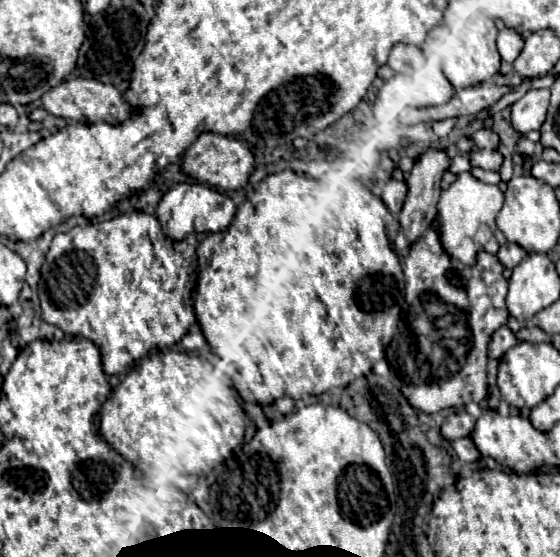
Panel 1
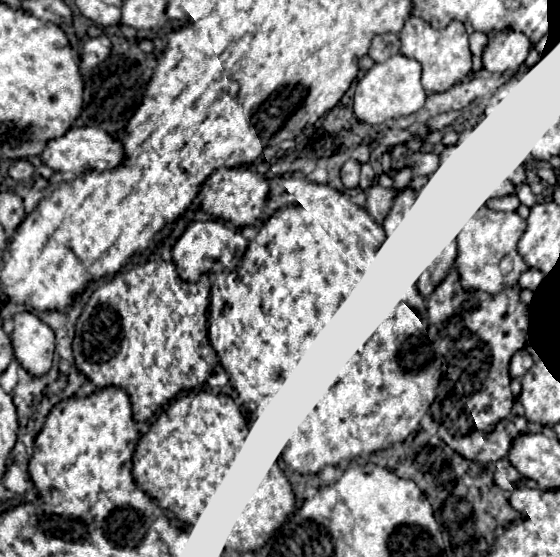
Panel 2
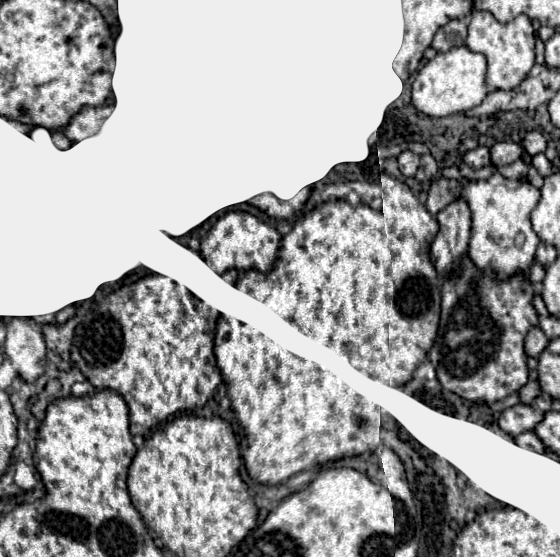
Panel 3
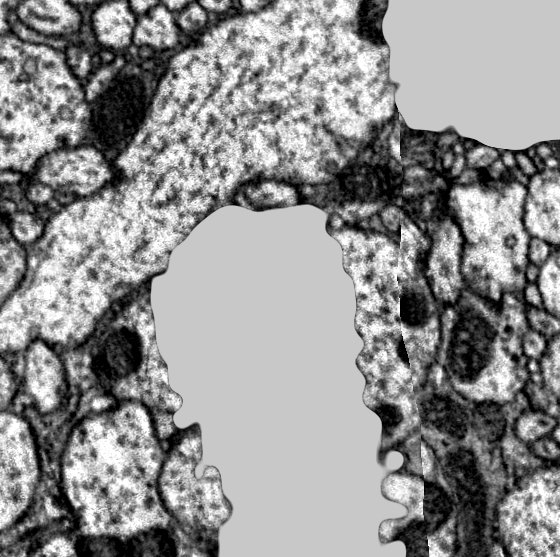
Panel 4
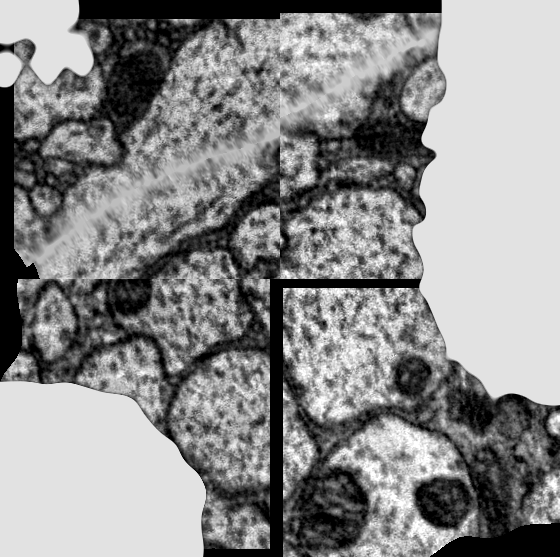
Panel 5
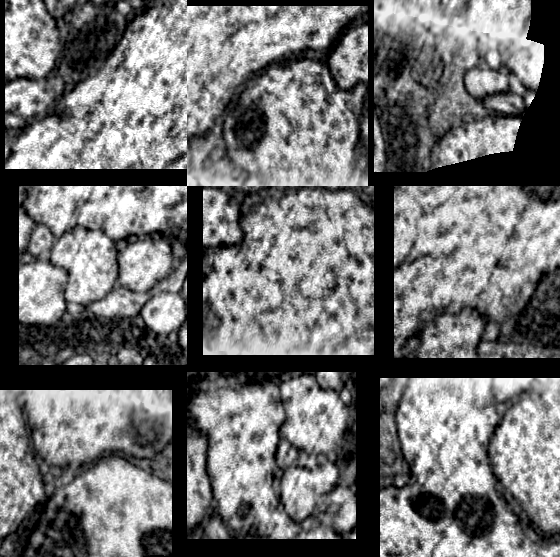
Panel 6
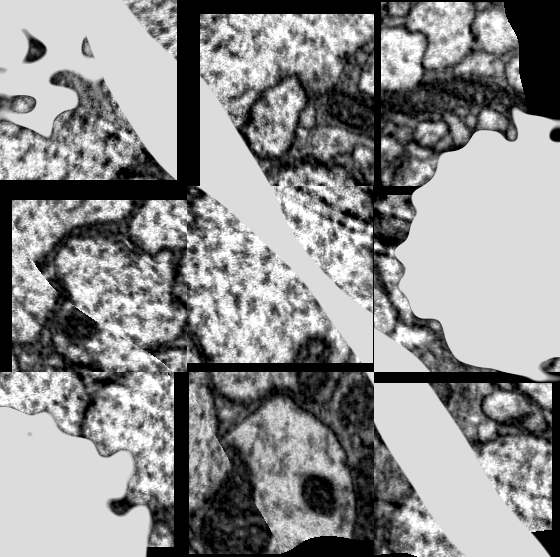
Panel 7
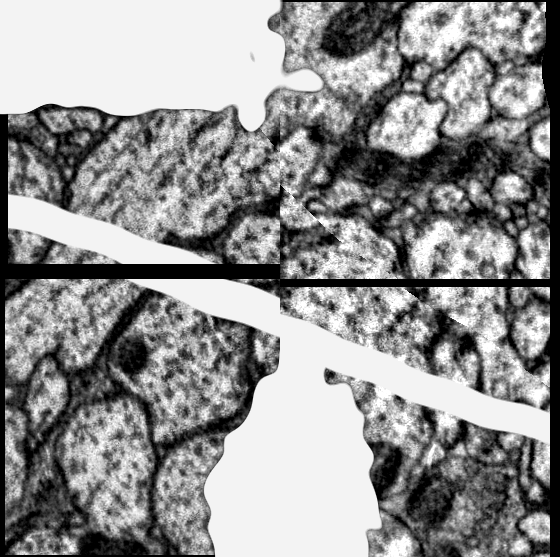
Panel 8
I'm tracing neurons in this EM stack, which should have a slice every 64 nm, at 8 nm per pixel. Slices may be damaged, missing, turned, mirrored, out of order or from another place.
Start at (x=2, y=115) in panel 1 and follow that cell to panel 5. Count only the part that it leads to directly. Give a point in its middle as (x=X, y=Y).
(x=58, y=167)

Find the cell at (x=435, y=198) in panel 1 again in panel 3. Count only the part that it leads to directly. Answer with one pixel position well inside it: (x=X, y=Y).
(x=455, y=222)

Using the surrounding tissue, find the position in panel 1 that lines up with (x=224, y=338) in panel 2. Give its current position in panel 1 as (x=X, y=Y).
(x=204, y=302)

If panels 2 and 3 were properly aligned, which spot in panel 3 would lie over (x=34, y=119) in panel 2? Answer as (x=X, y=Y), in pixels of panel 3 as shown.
(x=68, y=99)

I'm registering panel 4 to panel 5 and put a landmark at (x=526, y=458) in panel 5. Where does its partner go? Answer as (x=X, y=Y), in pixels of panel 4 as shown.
(x=502, y=463)

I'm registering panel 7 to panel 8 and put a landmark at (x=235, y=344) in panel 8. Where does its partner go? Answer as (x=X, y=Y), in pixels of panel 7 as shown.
(x=164, y=273)

